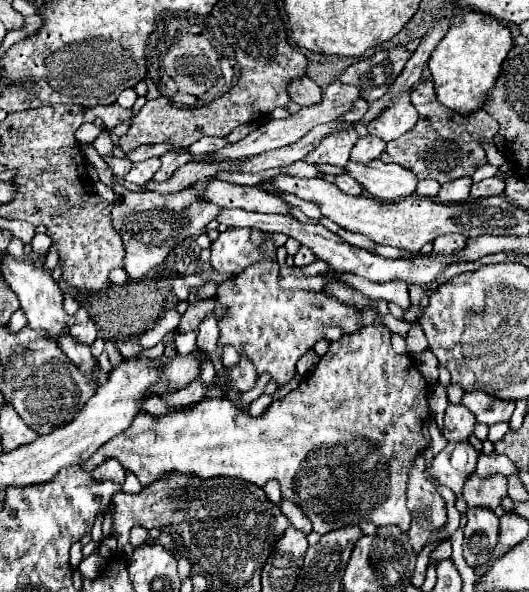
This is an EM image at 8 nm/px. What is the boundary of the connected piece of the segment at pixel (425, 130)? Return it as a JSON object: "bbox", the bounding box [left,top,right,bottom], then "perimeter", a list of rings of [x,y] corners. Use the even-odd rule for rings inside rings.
{"bbox":[380,80,498,184],"perimeter":[[[432,80],[414,86],[412,104],[418,110],[418,122],[410,132],[386,144],[380,156],[382,162],[396,162],[402,168],[414,172],[418,180],[430,178],[440,184],[462,176],[472,176],[476,168],[486,164],[484,148],[480,146],[480,142],[492,142],[494,134],[498,134],[498,122],[490,114],[486,114],[484,110],[476,110],[470,116],[462,116],[446,108],[438,102]]]}

